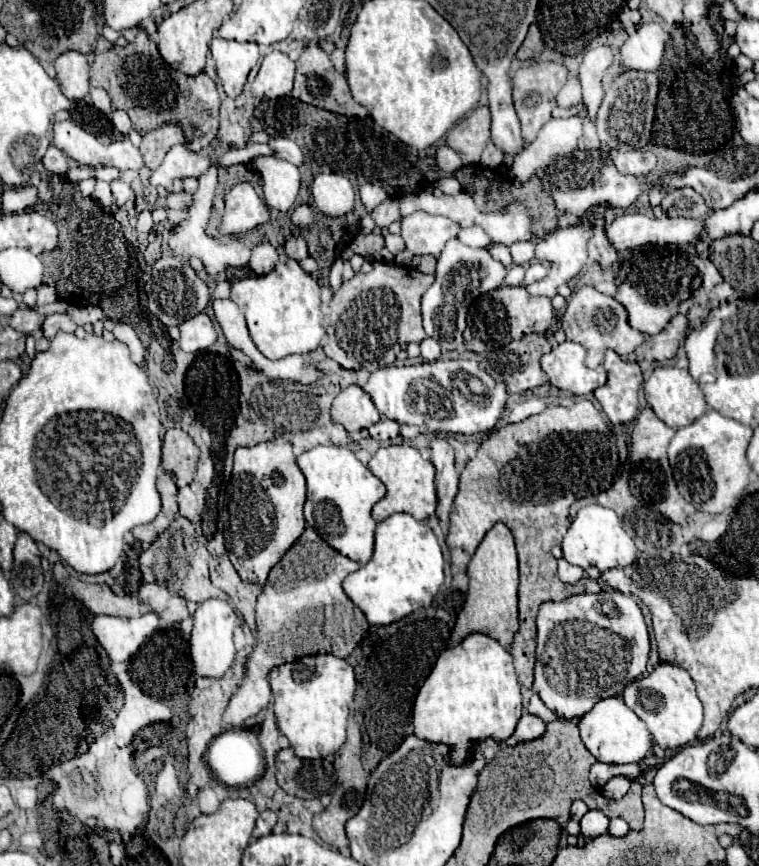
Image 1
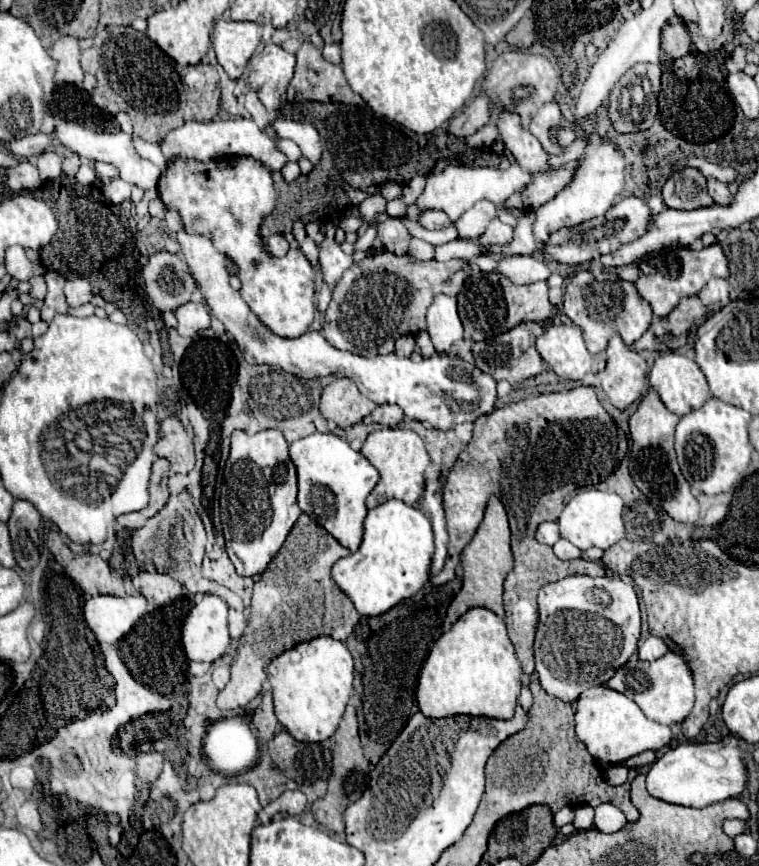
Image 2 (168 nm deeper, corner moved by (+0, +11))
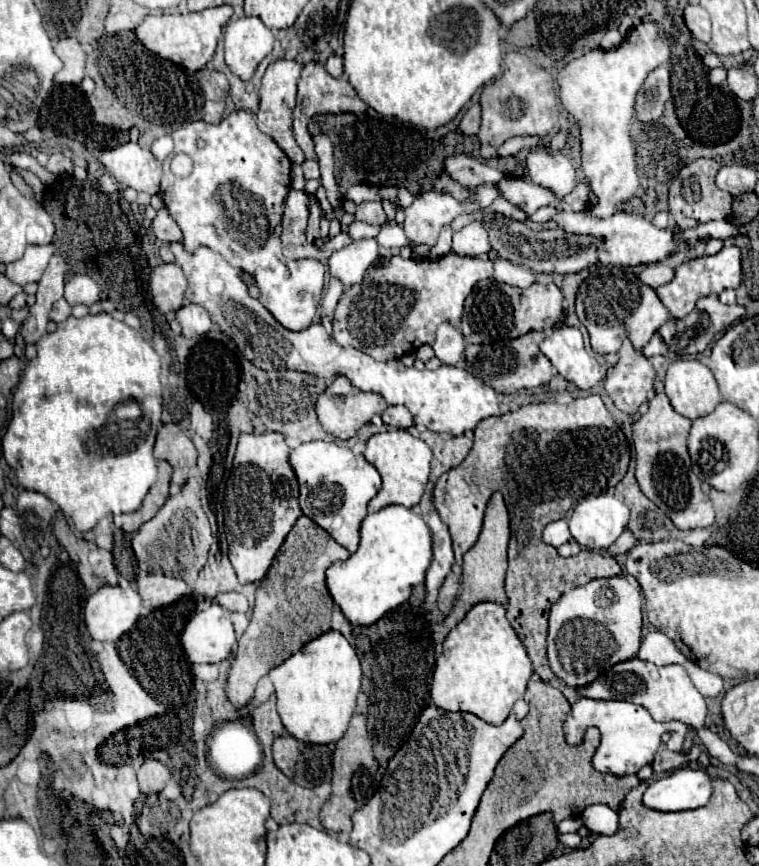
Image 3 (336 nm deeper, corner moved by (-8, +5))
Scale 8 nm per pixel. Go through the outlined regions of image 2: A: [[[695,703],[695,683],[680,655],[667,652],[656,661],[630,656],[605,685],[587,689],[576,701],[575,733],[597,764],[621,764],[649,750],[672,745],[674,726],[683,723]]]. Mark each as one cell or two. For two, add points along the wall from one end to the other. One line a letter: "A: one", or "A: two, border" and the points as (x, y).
A: two, border (604, 685), (625, 694), (652, 720), (673, 726)

